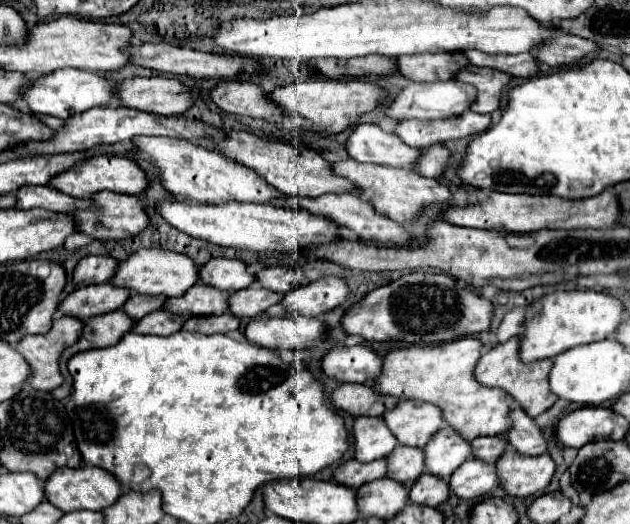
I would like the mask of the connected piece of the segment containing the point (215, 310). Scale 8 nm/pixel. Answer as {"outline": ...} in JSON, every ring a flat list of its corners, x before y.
{"outline":[[204,283,192,285,182,297,166,299,164,309,168,313,184,315,184,317,194,317,194,315,222,315,228,307,228,293,214,289]]}

